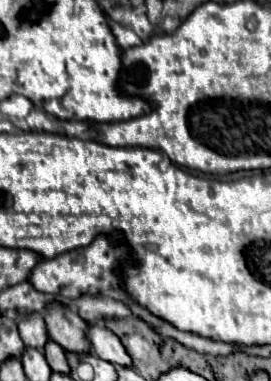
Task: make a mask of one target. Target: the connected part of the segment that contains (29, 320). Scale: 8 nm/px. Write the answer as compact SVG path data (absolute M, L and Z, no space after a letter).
M39 314L21 316L17 326L19 326L19 334L21 334L21 340L25 342L25 346L43 350L45 342L49 342L49 334L45 330L45 322L43 322L43 318Z

